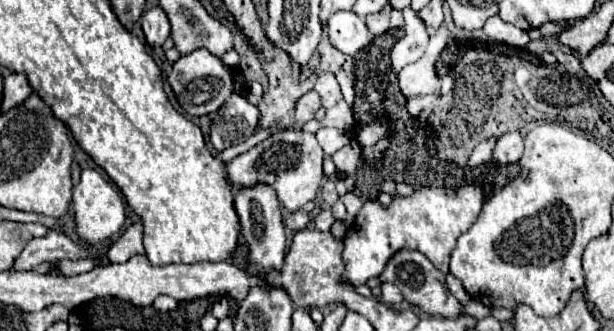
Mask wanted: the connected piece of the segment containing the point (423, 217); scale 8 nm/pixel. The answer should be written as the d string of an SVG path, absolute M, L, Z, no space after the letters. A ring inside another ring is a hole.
M460 186L458 190L418 188L408 198L394 198L390 208L382 208L376 200L366 202L344 238L342 280L346 284L360 286L370 278L380 276L388 258L402 248L422 252L442 274L448 274L448 262L456 240L476 222L484 198L486 192L482 186Z

